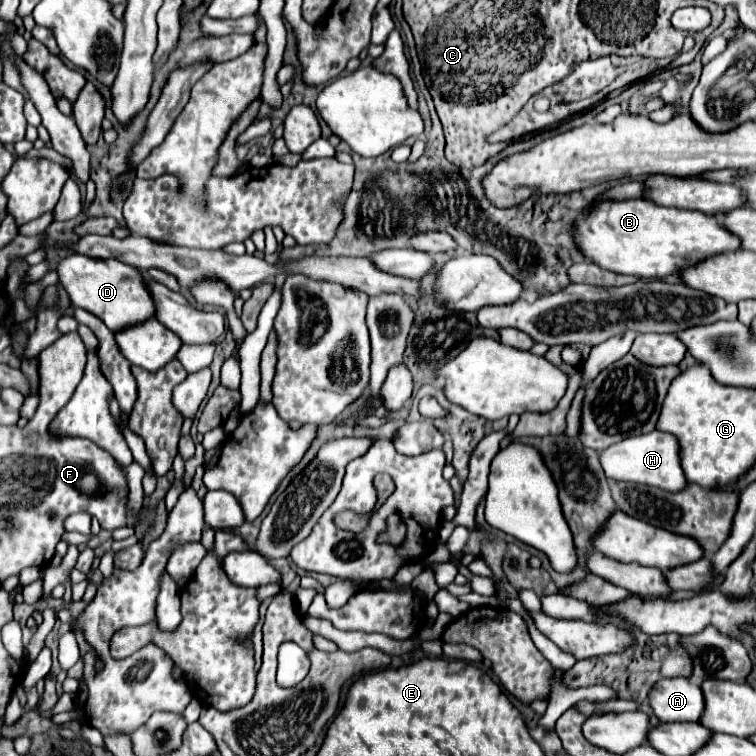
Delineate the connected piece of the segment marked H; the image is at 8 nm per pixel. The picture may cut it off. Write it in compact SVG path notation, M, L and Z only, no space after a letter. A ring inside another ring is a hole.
M660 430L612 444L604 452L600 452L600 464L606 476L614 480L656 486L668 492L680 492L688 484L688 480L684 480L684 470L680 466L680 444L676 442L676 436Z

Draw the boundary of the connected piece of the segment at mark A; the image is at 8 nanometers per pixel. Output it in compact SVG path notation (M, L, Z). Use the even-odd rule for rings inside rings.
M688 678L660 680L652 688L648 704L662 722L700 722L704 714L704 694Z

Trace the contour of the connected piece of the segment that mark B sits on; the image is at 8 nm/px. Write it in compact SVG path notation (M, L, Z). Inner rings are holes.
M650 200L600 202L584 220L576 222L574 242L584 256L618 274L664 278L692 268L716 254L740 250L740 238L726 230L716 216L696 210L664 208Z

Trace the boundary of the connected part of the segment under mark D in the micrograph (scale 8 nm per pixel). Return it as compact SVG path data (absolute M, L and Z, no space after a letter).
M72 254L58 264L56 272L60 274L60 284L68 292L72 306L80 306L96 314L100 320L104 318L104 324L112 332L120 332L150 318L156 318L154 298L146 288L144 274L136 266L130 266L120 260L100 260L82 254Z

